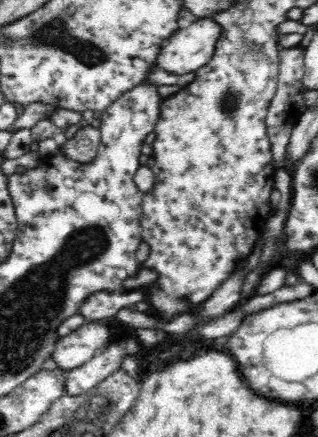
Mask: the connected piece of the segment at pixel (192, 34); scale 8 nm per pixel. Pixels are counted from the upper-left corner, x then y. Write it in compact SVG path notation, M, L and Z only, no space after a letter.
M197 19L164 40L154 65L178 75L193 72L213 58L221 36L221 25L213 19Z

